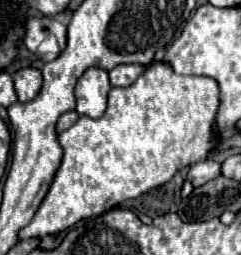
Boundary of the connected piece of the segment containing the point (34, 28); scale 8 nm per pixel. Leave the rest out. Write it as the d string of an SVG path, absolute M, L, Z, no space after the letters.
M30 16L26 38L24 38L26 48L36 54L40 42L46 36L56 36L60 50L64 50L64 46L66 46L66 26L62 22L58 22L56 18L50 18L50 16Z

